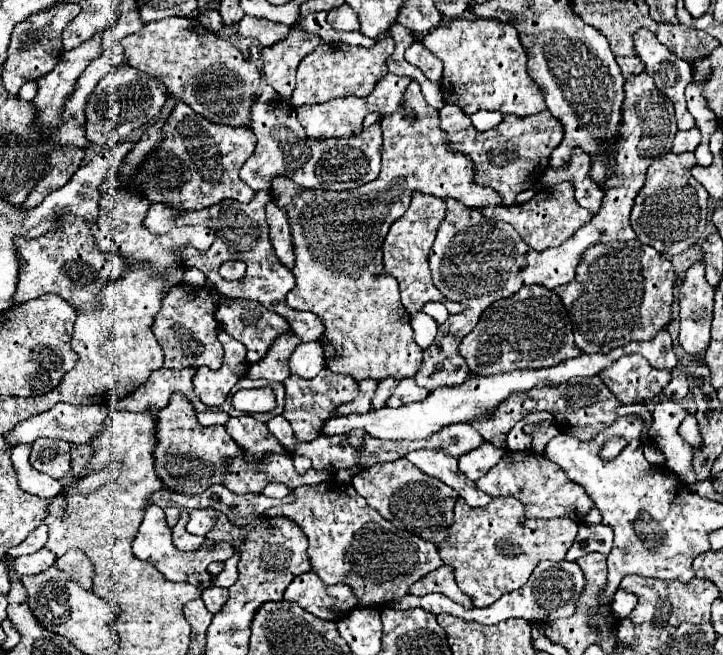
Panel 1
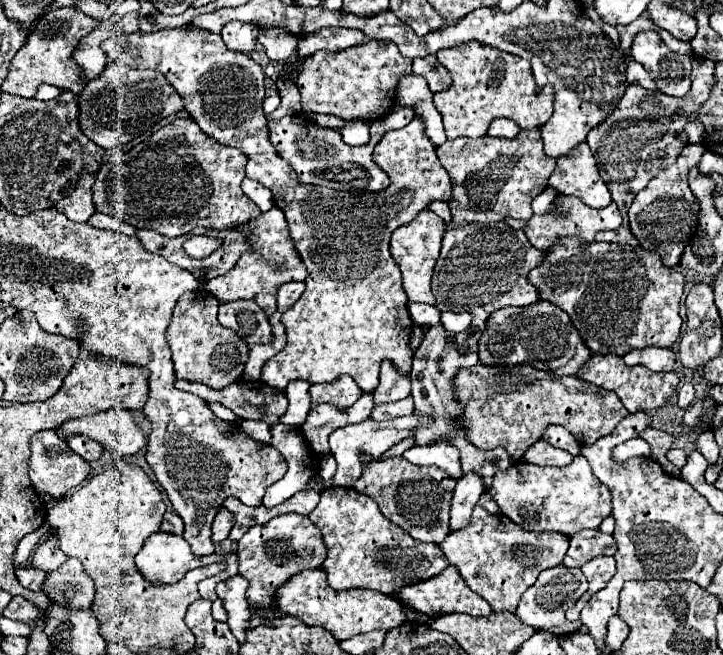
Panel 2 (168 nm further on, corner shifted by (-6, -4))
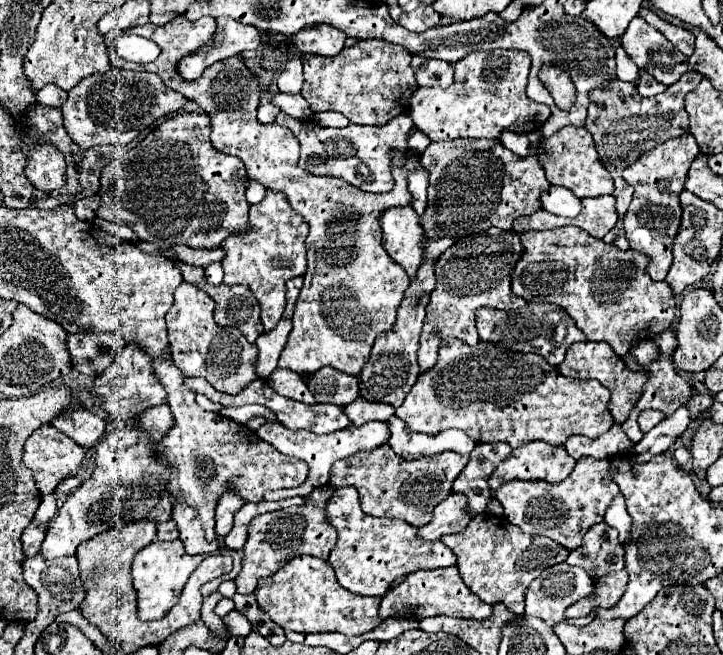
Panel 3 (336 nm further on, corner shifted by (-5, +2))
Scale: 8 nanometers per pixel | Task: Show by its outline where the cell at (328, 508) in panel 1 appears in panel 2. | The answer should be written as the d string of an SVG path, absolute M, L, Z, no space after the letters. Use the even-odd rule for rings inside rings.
M352 487L324 489L320 503L308 517L322 531L322 539L328 547L322 569L332 589L364 587L392 597L402 587L426 581L450 565L440 547L412 539L382 515L376 501Z

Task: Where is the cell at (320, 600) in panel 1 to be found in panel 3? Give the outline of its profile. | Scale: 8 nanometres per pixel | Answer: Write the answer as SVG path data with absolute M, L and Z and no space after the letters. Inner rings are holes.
M299 555L285 563L275 575L259 579L257 589L253 593L257 597L259 607L267 611L271 621L281 625L283 629L293 629L299 633L321 633L335 631L343 635L361 635L375 627L379 627L379 605L381 599L375 597L359 597L339 587L333 567L311 555Z

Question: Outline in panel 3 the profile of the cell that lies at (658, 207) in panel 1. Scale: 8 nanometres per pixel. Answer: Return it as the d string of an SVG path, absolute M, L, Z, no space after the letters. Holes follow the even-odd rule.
M683 133L681 137L669 139L667 143L661 143L645 151L635 163L631 163L623 171L623 179L635 189L633 201L623 219L625 237L633 251L639 251L649 257L647 275L651 275L653 281L663 281L671 267L671 259L673 259L671 243L681 223L679 193L685 189L683 183L687 179L687 167L691 165L695 155L699 155L699 147L695 139L689 133Z

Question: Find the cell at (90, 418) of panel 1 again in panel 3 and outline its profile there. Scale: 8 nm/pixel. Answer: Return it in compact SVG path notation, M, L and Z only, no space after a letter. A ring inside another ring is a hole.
M169 405L163 407L153 407L151 411L145 411L143 415L139 415L139 425L147 431L147 433L167 433L173 425L175 425L175 417L169 409Z

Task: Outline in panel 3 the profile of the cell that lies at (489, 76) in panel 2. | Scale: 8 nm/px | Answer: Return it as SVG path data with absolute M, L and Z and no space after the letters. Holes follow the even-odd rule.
M475 51L453 63L455 81L447 89L419 87L411 99L411 117L431 141L459 137L499 139L503 131L531 133L539 131L549 117L549 107L531 101L525 95L531 59L525 51Z

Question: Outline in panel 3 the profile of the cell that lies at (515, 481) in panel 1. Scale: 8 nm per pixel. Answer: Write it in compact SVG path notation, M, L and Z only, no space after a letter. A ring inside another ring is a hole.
M583 457L577 461L575 471L563 481L563 483L543 483L543 481L515 481L515 483L507 483L503 487L499 487L497 491L497 501L503 505L505 517L517 525L523 533L529 535L545 535L553 541L557 541L559 545L563 545L565 549L573 551L579 547L579 543L583 541L583 535L595 525L603 521L605 509L611 505L613 497L619 493L617 483L611 479L609 473L609 461L607 459L593 459L593 457Z

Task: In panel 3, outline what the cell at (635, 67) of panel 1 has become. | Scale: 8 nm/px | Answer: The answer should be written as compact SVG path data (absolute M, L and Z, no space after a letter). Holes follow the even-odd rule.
M641 71L641 79L639 79L639 85L637 85L637 91L643 95L643 97L653 97L653 95L659 95L663 93L667 87L663 83L657 83L655 79L651 79L651 75L647 75L645 71Z

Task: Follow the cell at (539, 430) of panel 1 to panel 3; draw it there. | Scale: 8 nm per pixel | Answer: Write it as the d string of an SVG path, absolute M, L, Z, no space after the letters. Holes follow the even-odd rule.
M527 443L513 449L503 463L489 477L491 497L495 491L515 479L541 479L549 483L561 483L575 467L575 459L565 451L565 447L555 447L549 443Z

